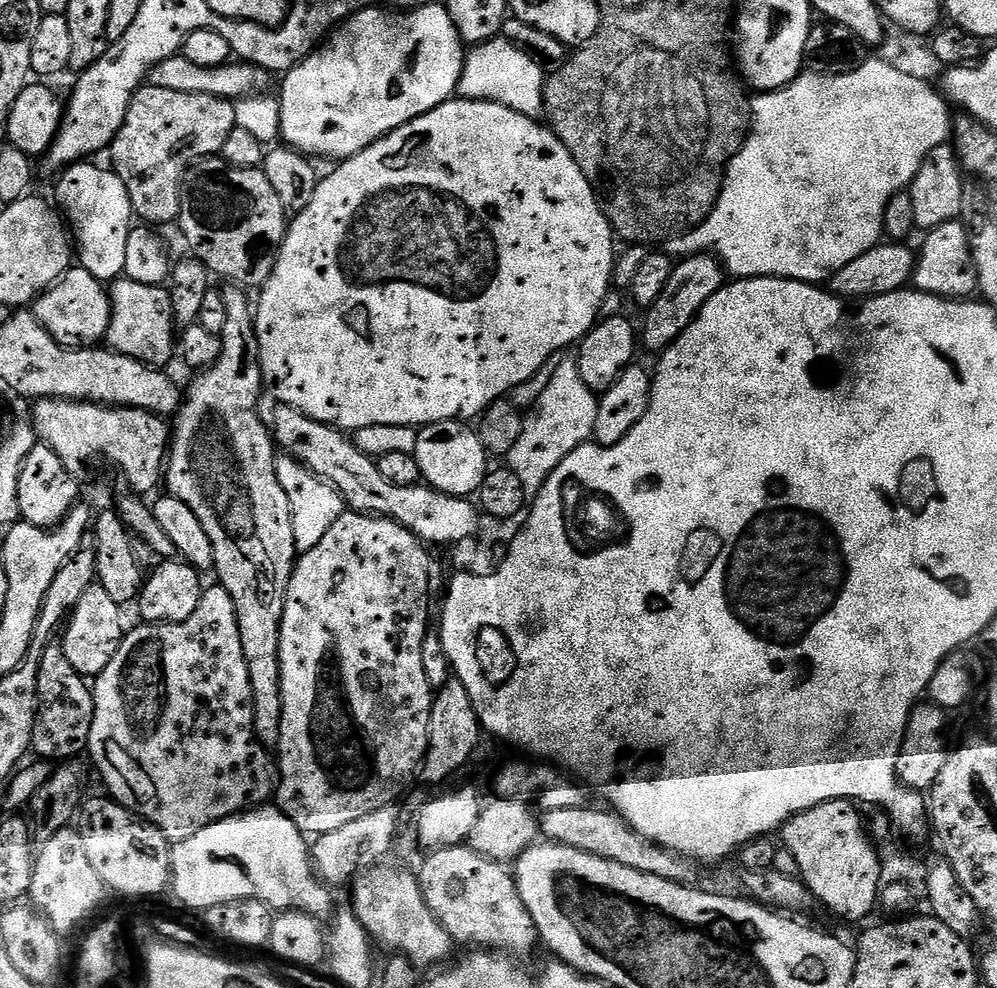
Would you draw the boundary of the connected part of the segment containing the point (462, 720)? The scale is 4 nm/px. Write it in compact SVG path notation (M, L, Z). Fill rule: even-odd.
M449 678L441 688L435 689L430 710L430 734L428 735L428 753L424 755L422 776L428 784L436 784L447 776L455 774L459 768L468 764L468 759L476 752L480 744L482 729L480 719L474 710L474 702L466 686L455 678Z

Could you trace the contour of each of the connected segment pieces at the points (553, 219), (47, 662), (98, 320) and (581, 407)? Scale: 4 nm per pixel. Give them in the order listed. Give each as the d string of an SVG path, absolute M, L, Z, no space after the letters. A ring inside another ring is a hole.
M453 98L446 101L445 104L438 105L434 110L414 118L410 123L403 124L401 128L394 130L389 136L374 141L369 148L362 150L357 156L339 161L333 168L336 169L325 180L323 177L317 183L310 206L306 206L291 217L288 233L284 235L284 241L280 244L276 254L274 270L268 281L259 289L260 304L258 300L254 308L256 333L258 334L258 346L260 347L260 373L264 375L263 387L267 391L269 388L273 392L269 393L279 403L288 404L292 408L298 409L303 416L310 417L314 422L329 424L331 428L339 428L348 434L354 434L359 428L365 428L366 426L410 426L419 429L423 425L442 422L443 420L472 422L483 416L495 400L505 399L512 393L514 386L522 386L522 382L526 382L526 378L538 374L538 370L542 370L544 363L554 353L568 350L571 344L572 347L579 345L580 341L587 336L589 330L601 319L604 299L613 287L612 271L616 268L617 241L614 239L614 233L606 214L596 200L596 191L590 186L586 174L582 174L578 162L574 162L570 150L566 150L566 146L557 138L551 127L545 126L540 120L531 120L528 116L518 114L513 108L507 108L489 100Z
M53 642L42 654L42 662L38 666L38 710L34 722L31 751L44 762L72 762L76 755L87 753L90 742L90 726L94 722L94 698L89 681L70 666L64 653L64 645Z
M73 266L64 273L64 277L61 280L57 280L52 287L47 288L42 295L37 296L34 301L34 311L38 322L43 326L49 334L52 335L55 340L62 345L63 348L94 348L97 347L107 337L108 327L110 326L110 318L112 317L112 298L109 292L109 289L101 283L98 278L94 278L94 275L87 272L86 269L81 266Z
M566 358L562 366L554 370L554 378L550 378L550 386L546 386L542 398L538 398L538 402L525 415L522 434L514 450L510 450L506 457L507 467L518 474L522 490L526 490L529 498L539 496L550 474L575 448L593 439L592 431L597 418L597 393L592 392L586 382L582 382L575 359Z

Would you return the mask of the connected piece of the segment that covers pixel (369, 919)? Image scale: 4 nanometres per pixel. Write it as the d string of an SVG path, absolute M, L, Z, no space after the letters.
M377 866L368 869L367 872L356 877L351 885L352 901L350 907L355 912L358 922L362 922L362 926L372 937L377 945L380 944L384 948L389 948L389 953L399 954L407 958L407 960L415 964L421 970L432 968L435 964L443 965L448 955L454 949L454 941L446 929L442 926L442 922L438 922L438 918L430 910L430 906L426 904L426 898L420 889L420 881L415 871L407 872L404 868L384 868L385 866Z

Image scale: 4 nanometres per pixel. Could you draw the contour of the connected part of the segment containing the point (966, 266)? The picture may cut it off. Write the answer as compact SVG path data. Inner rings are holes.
M960 220L942 222L942 226L927 233L924 245L918 248L916 268L912 271L911 287L917 292L934 294L947 300L963 300L977 295L980 283L978 269L974 266L974 254L970 250L970 238L966 226Z

